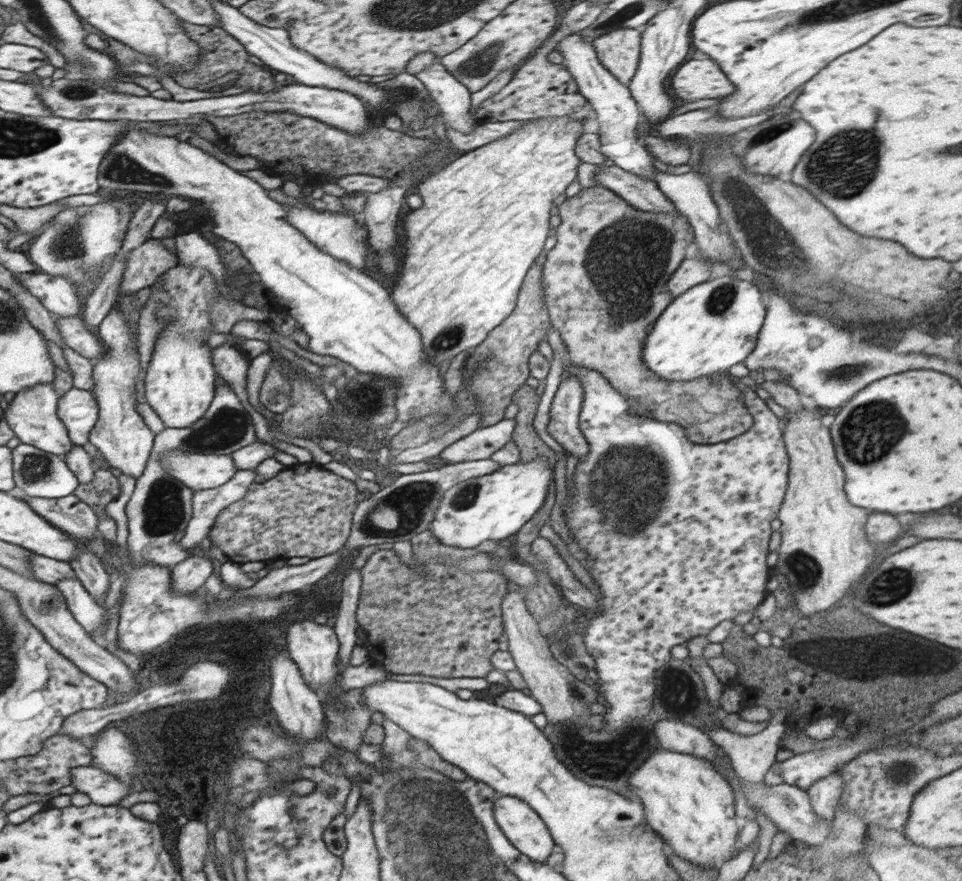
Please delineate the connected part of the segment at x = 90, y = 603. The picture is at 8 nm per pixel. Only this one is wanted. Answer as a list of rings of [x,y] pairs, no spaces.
[[[77,577],[59,580],[55,586],[63,594],[74,620],[82,625],[92,638],[96,638],[97,628],[106,620],[105,609],[95,603],[95,598],[82,586]]]

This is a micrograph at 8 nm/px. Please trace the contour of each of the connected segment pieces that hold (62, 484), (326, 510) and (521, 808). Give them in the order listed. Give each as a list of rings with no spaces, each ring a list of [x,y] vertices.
[[[20,443],[12,449],[13,476],[15,487],[20,488],[28,496],[40,498],[56,498],[72,495],[79,486],[78,479],[67,468],[63,457],[53,455],[39,448]]]
[[[313,461],[285,468],[276,477],[248,487],[247,495],[232,503],[216,517],[209,532],[211,544],[218,546],[234,563],[258,561],[283,562],[293,556],[315,559],[338,552],[351,533],[351,520],[358,506],[358,489],[354,481],[341,478]]]
[[[499,795],[493,802],[493,810],[498,827],[522,855],[539,863],[548,860],[556,844],[529,804],[515,796]]]

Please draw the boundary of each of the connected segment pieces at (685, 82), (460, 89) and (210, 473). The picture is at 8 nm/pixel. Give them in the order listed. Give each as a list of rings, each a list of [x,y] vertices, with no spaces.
[[[690,60],[690,62],[684,62],[672,76],[674,76],[674,82],[669,82],[669,84],[674,84],[674,94],[680,100],[686,100],[686,102],[704,100],[704,98],[722,98],[722,96],[728,96],[728,94],[734,92],[734,86],[720,72],[720,68],[718,68],[718,64],[714,60]]]
[[[440,61],[432,63],[415,75],[436,102],[444,124],[463,132],[462,134],[470,134],[478,126],[478,121],[469,114],[471,92]]]
[[[180,449],[159,456],[162,475],[169,475],[192,491],[217,488],[236,475],[230,455],[198,454]]]

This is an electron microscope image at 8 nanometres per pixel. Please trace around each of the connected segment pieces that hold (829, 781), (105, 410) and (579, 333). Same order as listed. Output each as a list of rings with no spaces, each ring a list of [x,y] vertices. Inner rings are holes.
[[[832,771],[828,776],[822,777],[812,786],[809,786],[807,793],[812,805],[812,812],[818,816],[818,820],[833,822],[836,806],[841,797],[845,782],[843,776]]]
[[[116,306],[99,324],[97,336],[106,347],[106,355],[93,362],[94,387],[91,392],[98,401],[99,416],[90,431],[89,441],[100,450],[111,470],[118,469],[124,476],[138,480],[145,472],[156,434],[148,429],[136,410],[136,381],[143,378],[138,360],[137,334],[132,332],[128,316]]]
[[[602,186],[582,188],[575,196],[567,197],[554,212],[560,216],[561,223],[556,227],[557,243],[545,256],[542,280],[551,324],[565,343],[569,362],[576,367],[600,372],[618,394],[630,402],[631,413],[647,414],[662,421],[670,420],[670,424],[682,425],[686,436],[694,444],[722,444],[722,440],[734,440],[734,437],[748,431],[755,419],[744,405],[740,389],[743,384],[735,384],[728,373],[721,375],[723,378],[715,383],[711,382],[711,378],[695,382],[672,381],[652,373],[642,359],[653,322],[674,300],[674,296],[665,290],[666,283],[686,258],[686,248],[695,242],[695,232],[689,220],[682,213],[638,210]],[[572,292],[580,292],[580,298],[576,294],[576,298],[572,298],[574,304],[570,306],[570,302],[564,302],[562,296]]]

